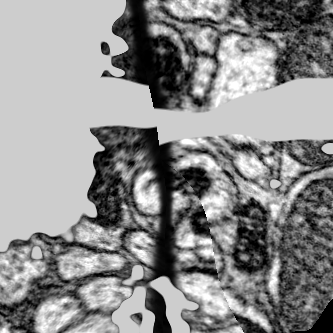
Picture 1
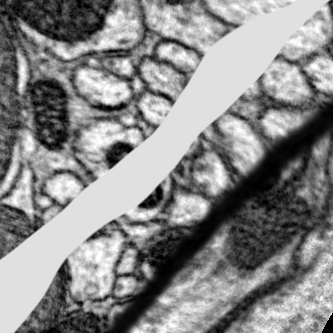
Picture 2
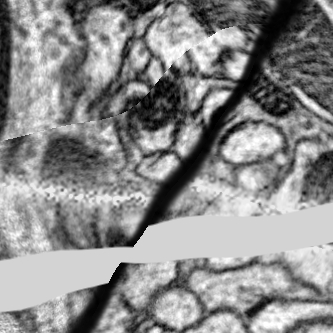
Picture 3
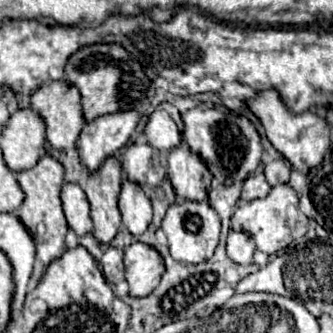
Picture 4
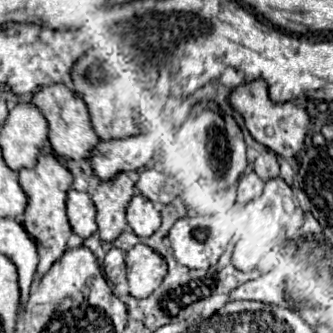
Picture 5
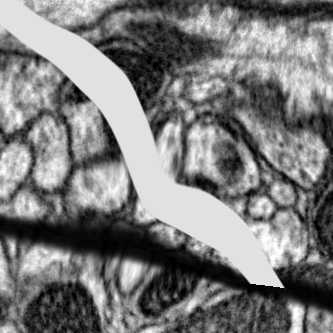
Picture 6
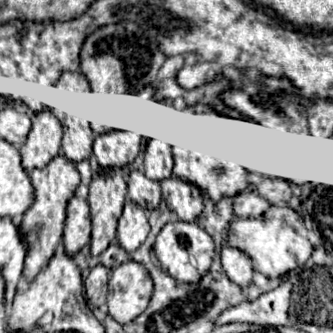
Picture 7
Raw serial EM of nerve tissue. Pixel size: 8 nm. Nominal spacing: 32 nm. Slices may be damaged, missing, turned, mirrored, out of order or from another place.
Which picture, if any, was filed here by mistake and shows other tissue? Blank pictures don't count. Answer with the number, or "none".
none

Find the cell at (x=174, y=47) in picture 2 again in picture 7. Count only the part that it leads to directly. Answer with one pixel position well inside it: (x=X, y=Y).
(x=78, y=222)

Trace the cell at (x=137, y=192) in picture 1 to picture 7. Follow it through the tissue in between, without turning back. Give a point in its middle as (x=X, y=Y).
(x=159, y=163)

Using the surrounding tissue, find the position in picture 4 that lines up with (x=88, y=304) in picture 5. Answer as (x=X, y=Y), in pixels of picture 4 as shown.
(x=88, y=303)

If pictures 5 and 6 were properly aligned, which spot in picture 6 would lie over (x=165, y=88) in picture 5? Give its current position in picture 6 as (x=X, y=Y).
(x=176, y=90)

